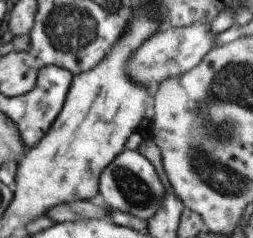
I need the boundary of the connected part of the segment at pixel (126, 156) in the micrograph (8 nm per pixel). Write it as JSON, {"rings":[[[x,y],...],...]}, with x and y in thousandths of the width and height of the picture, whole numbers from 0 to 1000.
{"rings":[[[494,622],[399,727],[391,828],[447,882],[510,895],[565,929],[597,920],[632,874],[636,840],[656,819],[652,786],[613,702],[545,630]]]}

